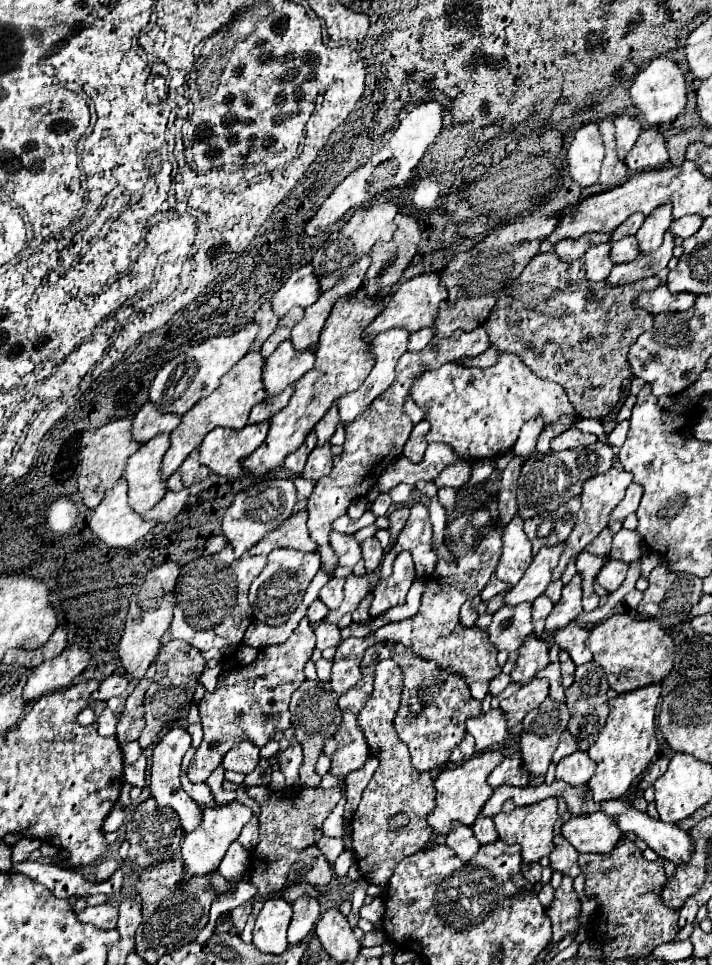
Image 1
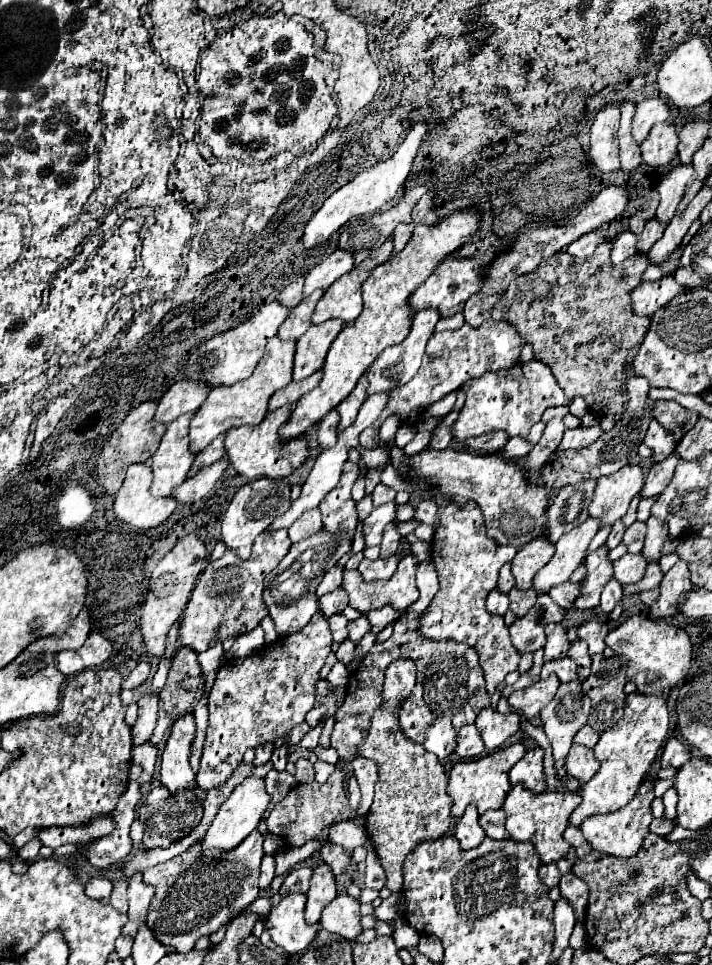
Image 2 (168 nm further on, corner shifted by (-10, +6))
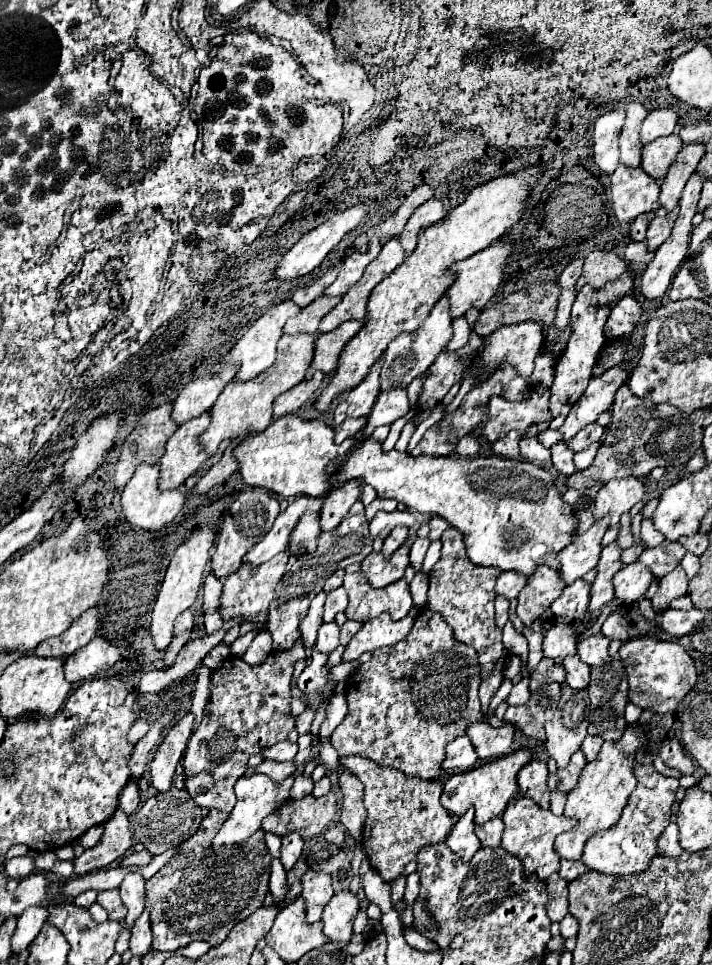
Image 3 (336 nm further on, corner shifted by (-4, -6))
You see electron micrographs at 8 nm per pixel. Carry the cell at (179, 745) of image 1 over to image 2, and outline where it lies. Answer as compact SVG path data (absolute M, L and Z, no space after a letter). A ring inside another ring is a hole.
M192 714L180 716L170 732L166 748L162 752L162 772L160 780L170 790L170 794L178 790L194 790L196 778L190 766L190 750L196 738L196 722Z

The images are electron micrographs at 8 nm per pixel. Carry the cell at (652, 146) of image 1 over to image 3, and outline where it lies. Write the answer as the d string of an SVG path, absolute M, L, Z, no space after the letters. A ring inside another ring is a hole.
M678 134L656 138L642 148L642 170L654 180L662 180L668 172L672 160L682 150L682 140Z

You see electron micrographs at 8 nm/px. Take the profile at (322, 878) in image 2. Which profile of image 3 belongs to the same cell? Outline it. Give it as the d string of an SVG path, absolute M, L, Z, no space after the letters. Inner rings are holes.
M306 870L302 876L302 898L306 900L306 918L308 922L318 922L322 918L324 906L334 896L332 890L332 876L318 872L318 870Z

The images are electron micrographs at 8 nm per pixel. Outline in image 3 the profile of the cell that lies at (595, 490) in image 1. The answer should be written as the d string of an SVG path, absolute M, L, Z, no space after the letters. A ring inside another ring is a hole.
M620 478L604 484L596 496L596 508L594 516L596 520L610 516L610 524L618 524L620 516L628 512L636 502L640 502L644 496L644 484L634 478Z

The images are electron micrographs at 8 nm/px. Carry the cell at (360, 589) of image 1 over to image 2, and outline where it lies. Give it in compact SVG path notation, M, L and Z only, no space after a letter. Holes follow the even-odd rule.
M390 556L390 558L386 558L386 560L382 560L382 558L378 558L378 560L362 560L360 562L360 566L358 566L358 570L360 570L360 574L362 574L362 578L364 580L382 580L382 578L390 578L392 574L394 574L394 570L396 570L396 566L398 566L398 556Z

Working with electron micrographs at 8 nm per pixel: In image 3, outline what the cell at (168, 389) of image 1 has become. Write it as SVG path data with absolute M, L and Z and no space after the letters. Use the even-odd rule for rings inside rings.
M284 300L284 302L276 304L276 306L272 306L264 316L260 316L248 328L248 332L234 344L234 348L226 356L222 356L218 364L214 364L212 370L218 370L224 362L240 362L240 370L236 374L236 378L240 378L240 380L252 380L258 374L262 374L264 370L268 370L274 364L274 360L276 360L276 344L278 344L278 340L282 336L282 328L284 328L286 320L292 318L292 316L296 316L300 310L302 308L296 306L292 300Z

